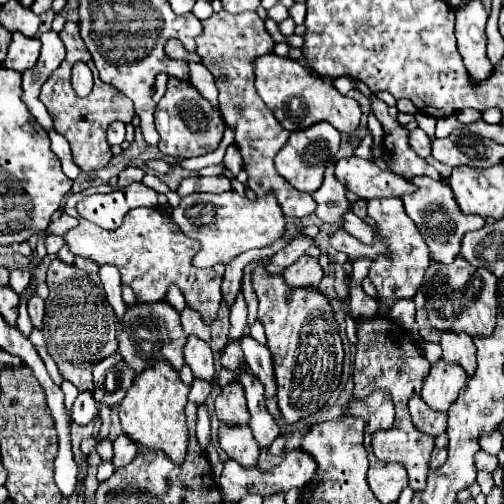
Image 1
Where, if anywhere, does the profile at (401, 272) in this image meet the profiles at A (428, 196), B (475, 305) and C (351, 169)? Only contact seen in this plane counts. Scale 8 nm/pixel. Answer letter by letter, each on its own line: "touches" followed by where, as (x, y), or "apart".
A: touches (417, 228)
B: touches (424, 275)
C: touches (384, 197)

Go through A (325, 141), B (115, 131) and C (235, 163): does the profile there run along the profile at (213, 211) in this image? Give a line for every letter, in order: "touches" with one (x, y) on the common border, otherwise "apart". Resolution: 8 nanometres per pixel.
A: apart
B: apart
C: apart

